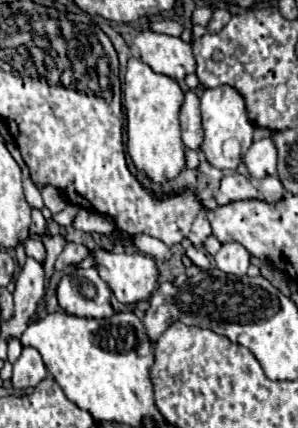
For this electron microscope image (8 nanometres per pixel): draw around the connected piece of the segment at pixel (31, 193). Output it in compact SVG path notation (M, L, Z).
M24 174L24 194L26 194L26 202L28 202L32 208L38 208L38 210L44 208L44 202L42 202L40 190L34 188L34 184L30 184L30 180L28 180L26 174Z

